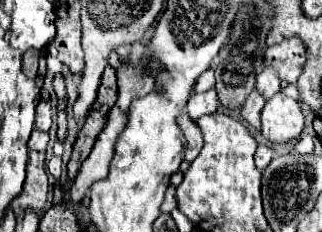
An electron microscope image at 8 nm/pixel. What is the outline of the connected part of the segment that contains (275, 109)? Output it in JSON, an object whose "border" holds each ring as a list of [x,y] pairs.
{"border":[[[275,93],[261,111],[261,133],[277,143],[293,141],[303,131],[303,113],[295,99]]]}

